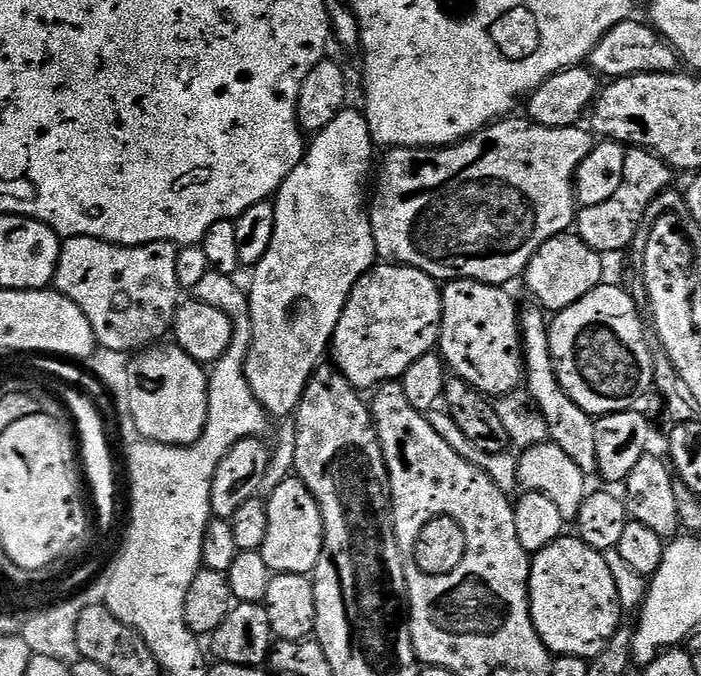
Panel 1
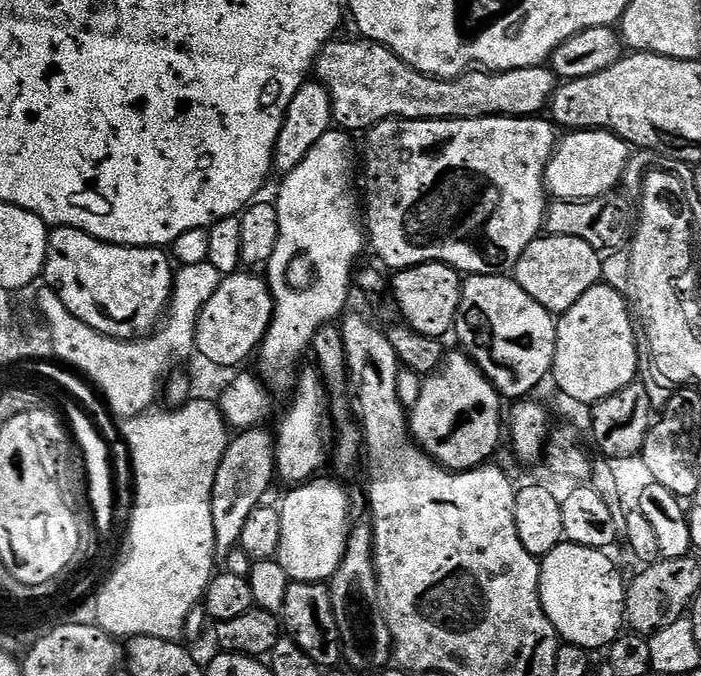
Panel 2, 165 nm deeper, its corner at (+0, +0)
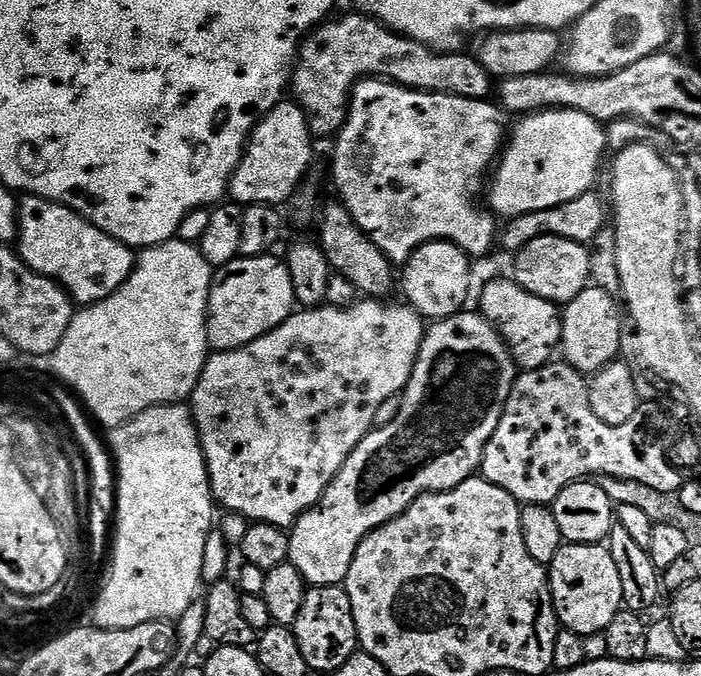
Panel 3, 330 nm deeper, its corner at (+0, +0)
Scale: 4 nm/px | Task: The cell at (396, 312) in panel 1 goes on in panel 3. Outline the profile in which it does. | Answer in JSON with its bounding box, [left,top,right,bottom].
[402,240,472,322]

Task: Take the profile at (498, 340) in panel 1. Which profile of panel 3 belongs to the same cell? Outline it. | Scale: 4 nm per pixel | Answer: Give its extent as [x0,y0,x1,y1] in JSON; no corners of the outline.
[479,279,564,370]

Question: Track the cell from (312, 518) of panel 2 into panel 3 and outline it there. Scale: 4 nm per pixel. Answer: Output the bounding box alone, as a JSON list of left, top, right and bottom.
[288,310,518,588]

